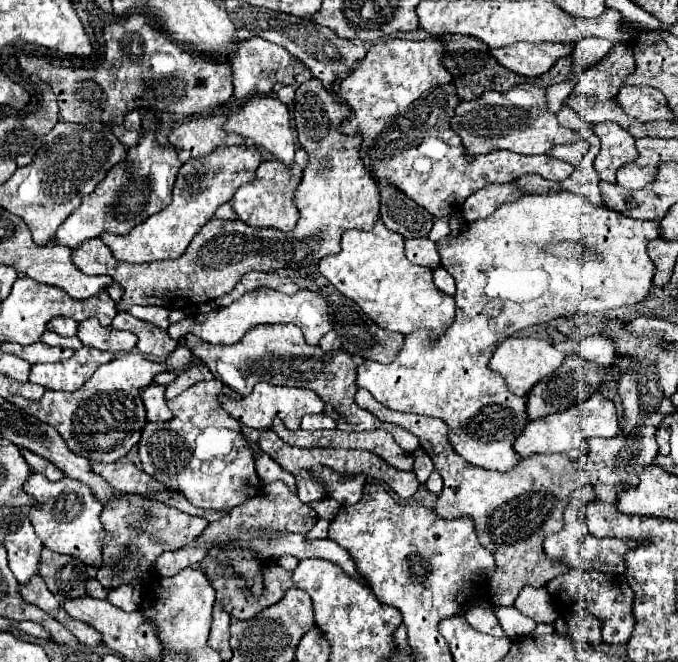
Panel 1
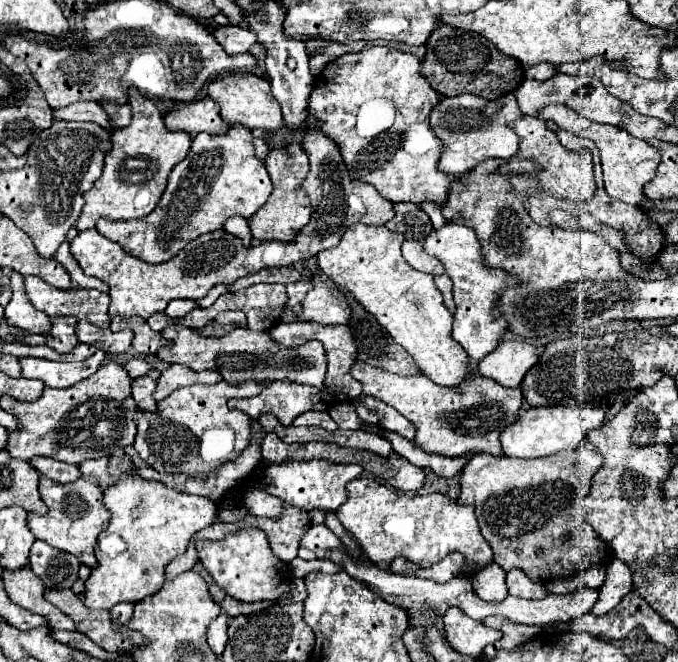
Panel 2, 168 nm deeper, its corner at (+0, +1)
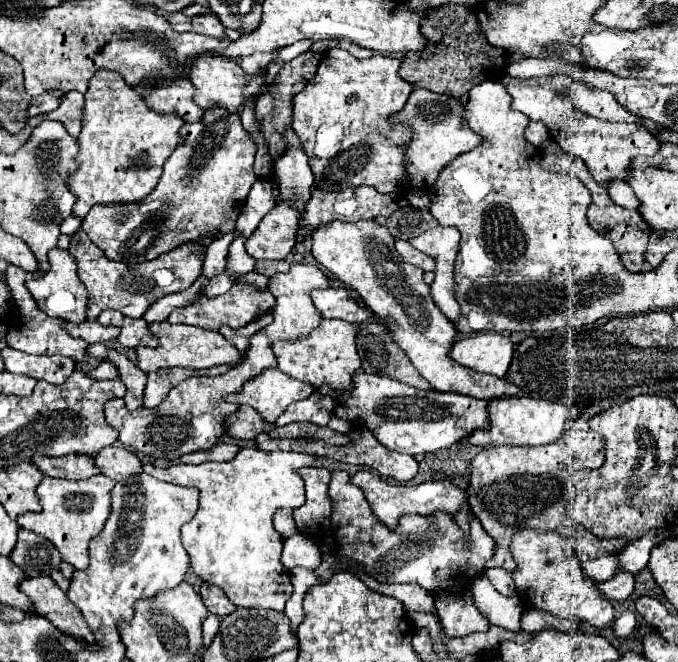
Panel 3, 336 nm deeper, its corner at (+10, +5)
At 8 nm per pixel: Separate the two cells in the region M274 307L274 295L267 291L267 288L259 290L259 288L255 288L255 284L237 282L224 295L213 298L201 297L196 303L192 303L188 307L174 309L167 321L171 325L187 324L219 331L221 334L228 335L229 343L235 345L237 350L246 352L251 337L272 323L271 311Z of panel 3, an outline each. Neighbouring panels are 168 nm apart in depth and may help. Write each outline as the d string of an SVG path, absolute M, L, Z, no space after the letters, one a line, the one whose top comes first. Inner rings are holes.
M249 282L234 283L230 290L224 295L219 297L201 297L188 305L188 307L182 307L171 311L168 316L168 322L171 325L187 324L196 327L205 327L212 329L213 331L219 331L220 326L230 326L233 329L245 327L248 323L252 323L253 320L259 319L259 316L271 313L272 308L275 307L275 298L267 288L259 290L255 288L255 284L249 284Z
M266 313L266 315L261 315L259 316L259 319L255 319L252 323L245 325L245 327L233 329L230 326L220 326L219 333L228 335L229 343L235 345L237 350L246 352L251 337L258 334L260 330L267 327L272 321L272 313Z

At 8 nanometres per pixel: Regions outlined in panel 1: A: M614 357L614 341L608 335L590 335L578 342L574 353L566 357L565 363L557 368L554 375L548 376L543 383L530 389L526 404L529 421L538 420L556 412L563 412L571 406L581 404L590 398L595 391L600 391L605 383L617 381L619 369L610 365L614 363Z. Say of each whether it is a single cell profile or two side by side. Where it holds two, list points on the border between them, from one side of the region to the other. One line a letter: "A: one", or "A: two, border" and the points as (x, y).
A: two, border (574, 353), (577, 353), (587, 362), (600, 366), (611, 365)

